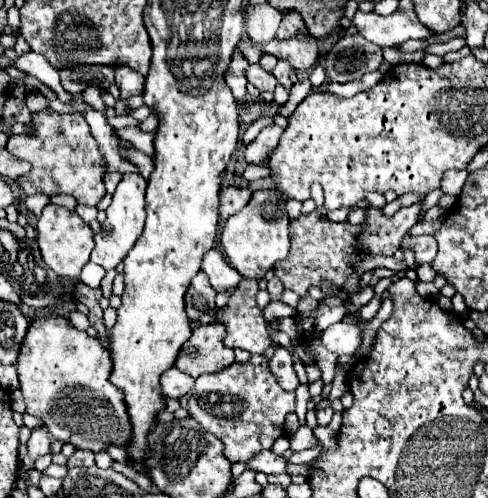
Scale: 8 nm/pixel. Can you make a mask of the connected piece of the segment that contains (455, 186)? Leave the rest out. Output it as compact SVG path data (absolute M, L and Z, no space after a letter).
M448 170L442 174L442 180L440 180L440 190L446 192L446 194L460 194L464 182L466 182L466 176L468 172L466 170Z

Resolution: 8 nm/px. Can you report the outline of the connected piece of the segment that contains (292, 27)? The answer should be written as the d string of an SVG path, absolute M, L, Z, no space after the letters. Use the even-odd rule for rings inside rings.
M284 12L284 20L282 20L280 28L278 28L278 36L276 38L278 40L288 40L288 38L292 38L296 34L308 36L308 28L306 28L302 16L298 12Z

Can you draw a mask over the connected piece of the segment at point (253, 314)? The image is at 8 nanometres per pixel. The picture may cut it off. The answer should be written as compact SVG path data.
M242 280L230 302L214 314L214 322L226 326L224 344L250 354L264 354L270 348L270 332L262 310L256 304L258 282Z

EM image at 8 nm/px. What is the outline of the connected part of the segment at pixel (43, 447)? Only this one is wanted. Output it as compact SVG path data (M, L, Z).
M34 430L28 440L28 454L22 458L20 477L26 477L31 470L34 470L34 462L38 456L50 454L50 436L46 430Z

